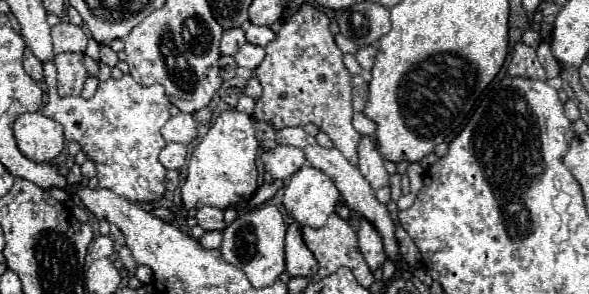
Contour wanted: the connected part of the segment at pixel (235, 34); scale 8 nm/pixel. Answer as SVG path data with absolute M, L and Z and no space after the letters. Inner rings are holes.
M241 27L229 29L223 33L223 39L221 39L221 55L235 55L245 43L247 43L247 39L245 39L245 31Z

